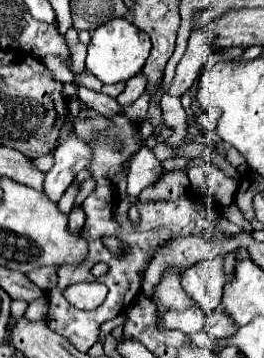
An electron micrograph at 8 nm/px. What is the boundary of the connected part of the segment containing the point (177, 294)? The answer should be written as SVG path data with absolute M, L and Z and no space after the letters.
M167 271L165 277L163 277L163 281L155 287L153 299L159 299L165 307L175 309L175 311L185 311L185 309L193 307L193 301L183 291L183 287L179 283L179 277L173 275L171 271Z

